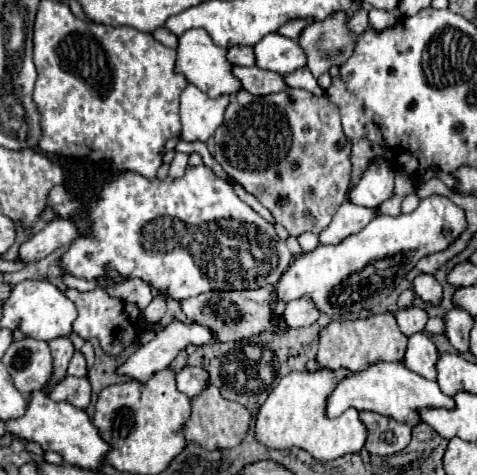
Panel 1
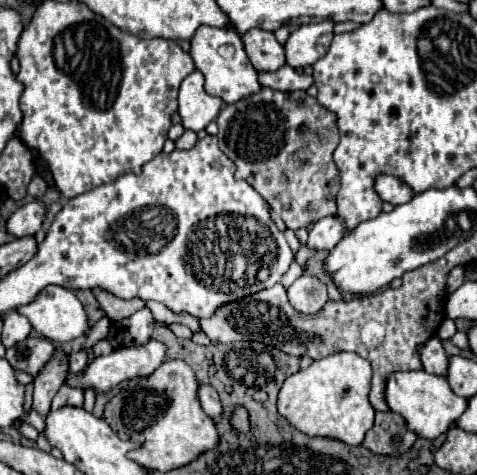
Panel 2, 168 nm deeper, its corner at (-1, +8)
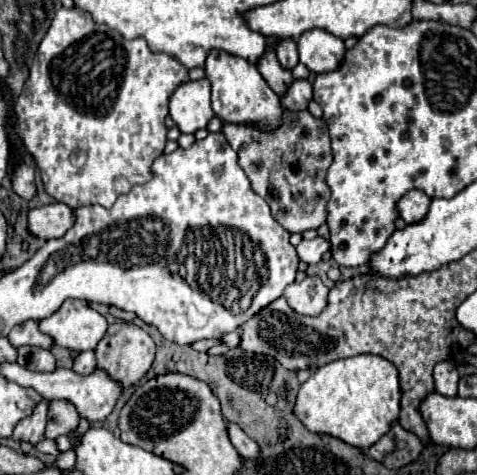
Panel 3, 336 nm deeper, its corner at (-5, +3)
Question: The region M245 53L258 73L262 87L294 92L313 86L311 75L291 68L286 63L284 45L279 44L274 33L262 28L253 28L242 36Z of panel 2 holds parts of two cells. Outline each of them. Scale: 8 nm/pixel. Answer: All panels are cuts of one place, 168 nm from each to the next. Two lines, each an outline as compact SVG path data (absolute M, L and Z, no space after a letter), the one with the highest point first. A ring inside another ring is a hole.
M253 28L242 36L245 53L257 73L276 72L286 63L284 45L279 44L274 33Z
M287 63L278 68L276 72L258 73L258 80L262 87L280 90L281 92L307 91L314 84L311 75L291 68Z

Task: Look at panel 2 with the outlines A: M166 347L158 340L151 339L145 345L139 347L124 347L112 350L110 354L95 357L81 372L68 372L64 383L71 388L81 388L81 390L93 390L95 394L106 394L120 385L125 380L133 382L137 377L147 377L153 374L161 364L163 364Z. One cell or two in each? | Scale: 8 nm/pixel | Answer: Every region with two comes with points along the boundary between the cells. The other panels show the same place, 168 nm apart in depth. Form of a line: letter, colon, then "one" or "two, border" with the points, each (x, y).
A: one

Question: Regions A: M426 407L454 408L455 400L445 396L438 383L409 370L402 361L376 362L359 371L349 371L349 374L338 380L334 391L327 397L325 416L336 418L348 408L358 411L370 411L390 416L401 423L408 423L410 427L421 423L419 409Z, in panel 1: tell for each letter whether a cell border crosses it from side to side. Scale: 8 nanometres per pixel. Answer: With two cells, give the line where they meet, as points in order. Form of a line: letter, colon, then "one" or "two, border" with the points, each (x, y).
A: one

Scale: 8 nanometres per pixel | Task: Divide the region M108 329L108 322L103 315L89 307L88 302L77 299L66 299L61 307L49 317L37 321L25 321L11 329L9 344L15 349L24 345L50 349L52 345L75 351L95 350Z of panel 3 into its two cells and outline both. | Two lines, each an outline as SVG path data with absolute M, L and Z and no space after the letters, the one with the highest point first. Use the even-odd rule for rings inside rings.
M66 299L55 313L38 321L38 329L49 335L57 347L83 352L97 348L97 344L107 332L108 322L103 315L89 307L88 302Z
M25 321L11 329L8 336L9 344L15 349L24 345L43 347L43 349L50 349L53 344L53 339L45 333L41 333L38 329L37 321Z

